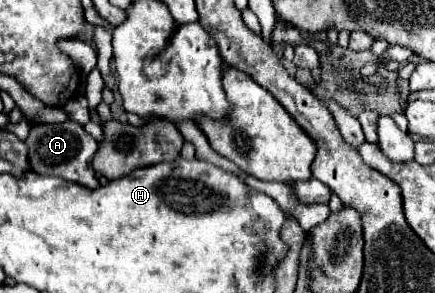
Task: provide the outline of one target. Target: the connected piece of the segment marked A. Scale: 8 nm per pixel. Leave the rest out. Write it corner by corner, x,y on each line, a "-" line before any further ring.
70,120
64,124
34,124
30,128
30,136
26,140
28,146
28,158
34,172
44,176
56,176
68,182
76,182
80,186
86,186
90,190
98,188
96,172
92,168
92,158
98,150
96,140
84,130
82,124

